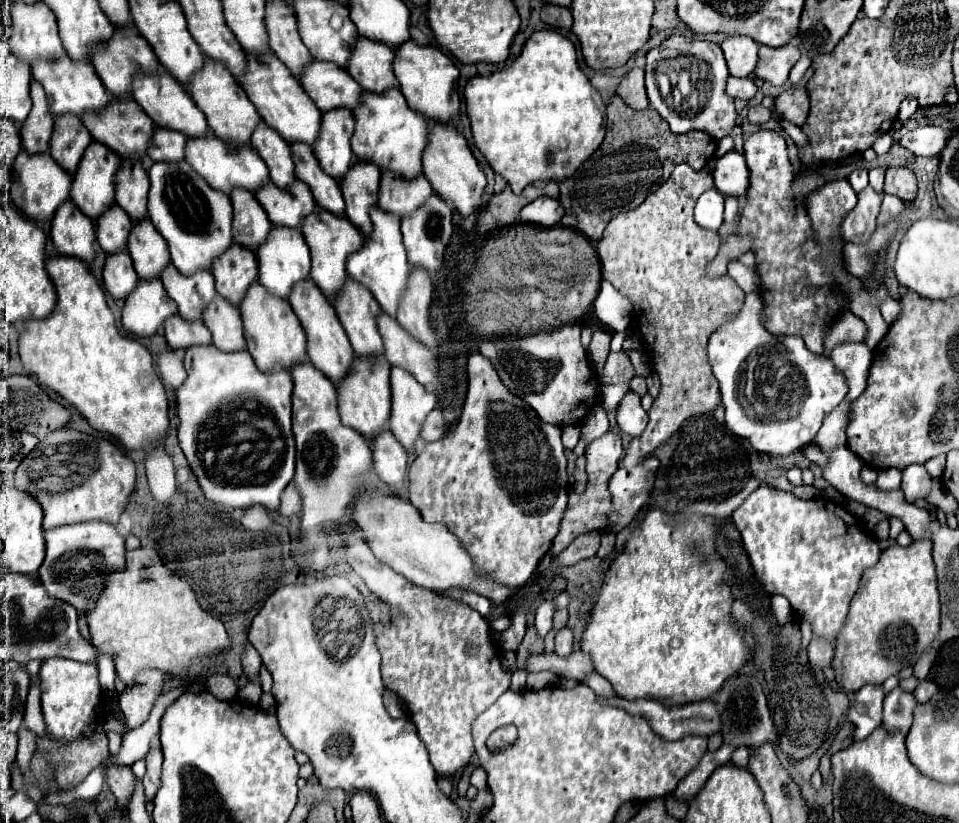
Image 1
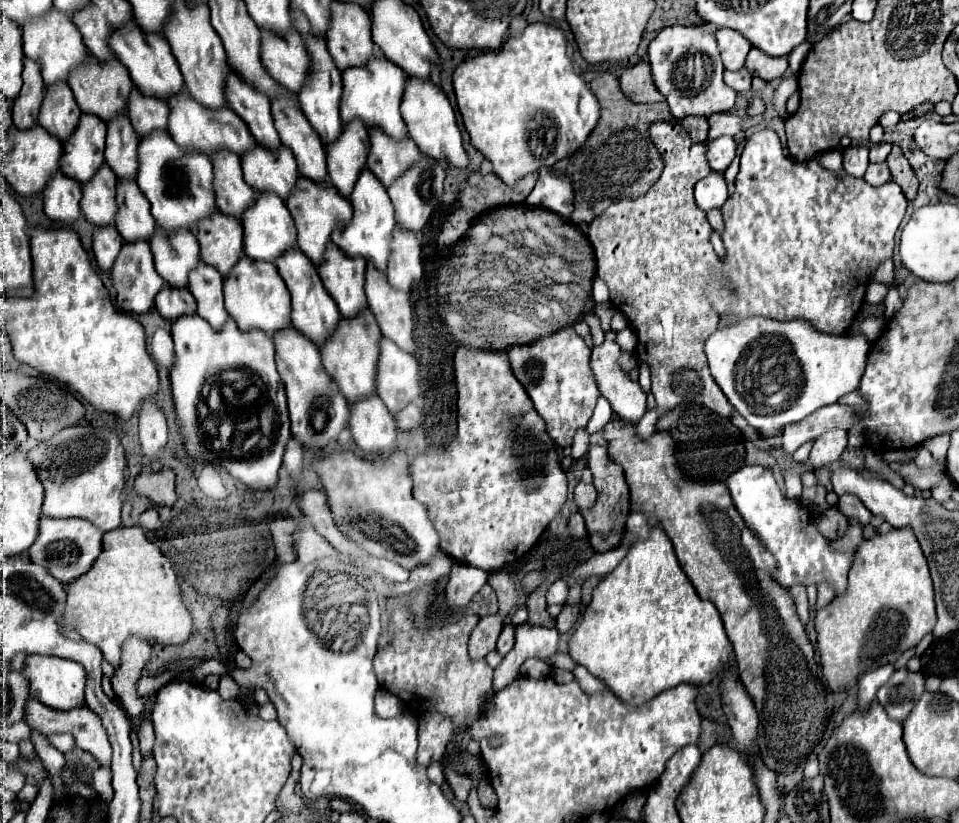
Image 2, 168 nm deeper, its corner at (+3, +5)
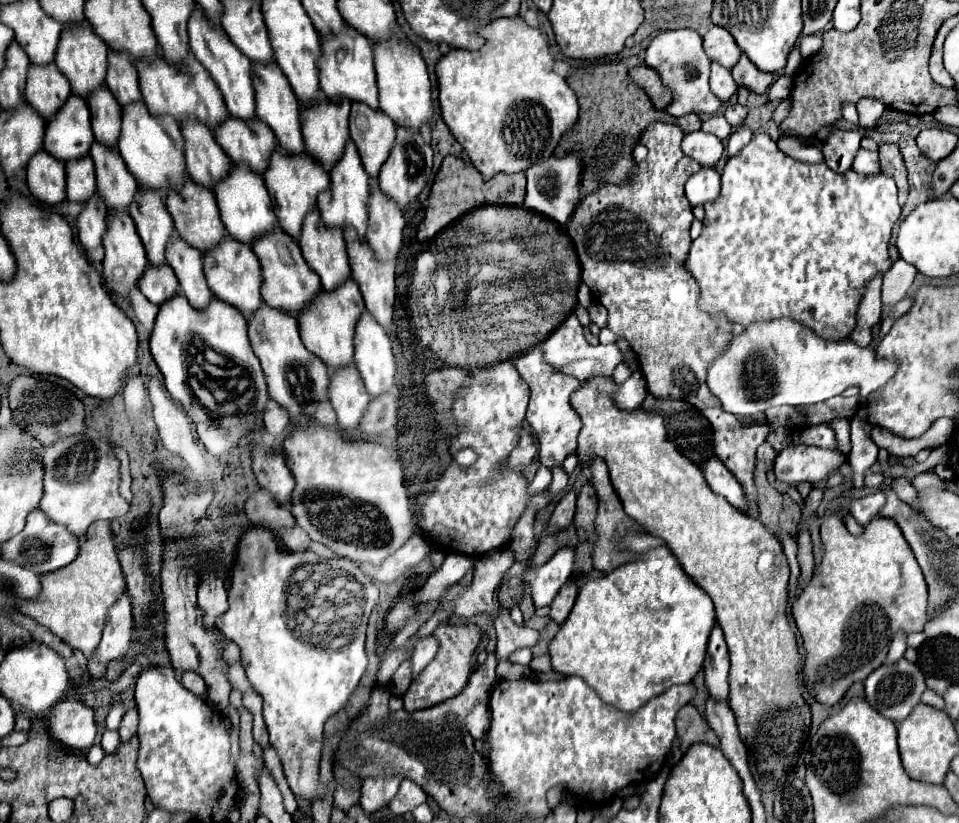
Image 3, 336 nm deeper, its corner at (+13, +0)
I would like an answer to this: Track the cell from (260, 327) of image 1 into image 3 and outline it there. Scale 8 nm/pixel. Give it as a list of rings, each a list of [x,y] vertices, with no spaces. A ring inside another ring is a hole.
[[[224,237],[224,245],[220,245],[220,249],[216,249],[216,253],[212,253],[212,257],[204,257],[206,281],[208,281],[208,287],[212,289],[214,297],[232,305],[234,309],[238,309],[242,315],[248,315],[248,317],[254,315],[264,305],[260,269],[262,267],[258,263],[258,257],[254,255],[254,251],[244,249],[244,245],[236,245],[236,241],[232,241],[232,237]]]

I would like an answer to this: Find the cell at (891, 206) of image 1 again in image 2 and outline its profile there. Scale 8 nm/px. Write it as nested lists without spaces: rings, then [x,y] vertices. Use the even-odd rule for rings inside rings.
[[[764,128],[748,138],[748,144],[746,144],[746,148],[742,152],[742,158],[740,158],[740,172],[738,172],[736,182],[734,182],[734,194],[722,206],[724,232],[720,236],[722,236],[722,242],[724,242],[724,248],[726,248],[726,258],[722,260],[720,276],[712,278],[710,284],[706,286],[706,296],[708,296],[710,304],[712,304],[712,308],[720,314],[720,318],[726,320],[726,324],[740,322],[740,320],[744,320],[748,316],[764,316],[764,318],[772,318],[772,320],[804,318],[804,320],[812,322],[812,326],[818,328],[820,332],[844,334],[850,328],[850,324],[854,322],[856,312],[860,310],[860,306],[864,302],[866,286],[868,286],[868,280],[870,280],[874,268],[878,268],[886,258],[892,258],[894,236],[896,236],[896,230],[898,230],[898,226],[900,226],[900,222],[902,222],[902,218],[906,214],[906,206],[908,206],[908,202],[906,202],[906,198],[902,194],[902,188],[896,182],[890,180],[888,184],[882,184],[880,188],[874,188],[874,186],[866,184],[866,180],[854,178],[854,176],[846,174],[844,170],[840,174],[834,174],[832,170],[822,168],[816,158],[808,160],[808,162],[796,162],[794,158],[788,158],[784,154],[778,134],[774,130],[770,130],[770,128]],[[720,278],[726,278],[730,284],[728,286],[720,284],[718,282]]]

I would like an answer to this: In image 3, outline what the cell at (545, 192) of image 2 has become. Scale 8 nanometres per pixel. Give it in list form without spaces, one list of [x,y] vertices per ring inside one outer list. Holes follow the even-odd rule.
[[[550,157],[548,161],[536,161],[536,165],[526,169],[528,177],[528,193],[524,199],[524,207],[538,211],[550,219],[554,219],[560,225],[566,225],[570,215],[574,213],[580,197],[580,161],[576,157]],[[548,179],[548,181],[542,181]],[[548,183],[554,183],[554,187],[548,187]]]

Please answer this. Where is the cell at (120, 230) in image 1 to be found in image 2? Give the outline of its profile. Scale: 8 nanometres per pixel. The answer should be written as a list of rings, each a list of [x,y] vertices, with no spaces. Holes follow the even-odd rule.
[[[106,162],[102,164],[102,172],[82,188],[82,212],[86,220],[90,220],[94,226],[108,226],[114,224],[116,218],[116,176],[106,168]]]

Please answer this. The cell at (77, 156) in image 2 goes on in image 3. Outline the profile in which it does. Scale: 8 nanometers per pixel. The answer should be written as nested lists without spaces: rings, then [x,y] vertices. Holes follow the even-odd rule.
[[[80,97],[68,99],[68,105],[56,113],[56,121],[46,125],[44,151],[62,163],[82,159],[92,147],[90,109]]]

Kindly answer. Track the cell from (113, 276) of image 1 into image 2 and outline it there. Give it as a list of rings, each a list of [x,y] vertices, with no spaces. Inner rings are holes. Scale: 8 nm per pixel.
[[[96,228],[92,250],[96,262],[102,270],[110,270],[118,252],[122,248],[122,236],[118,236],[116,228]]]

